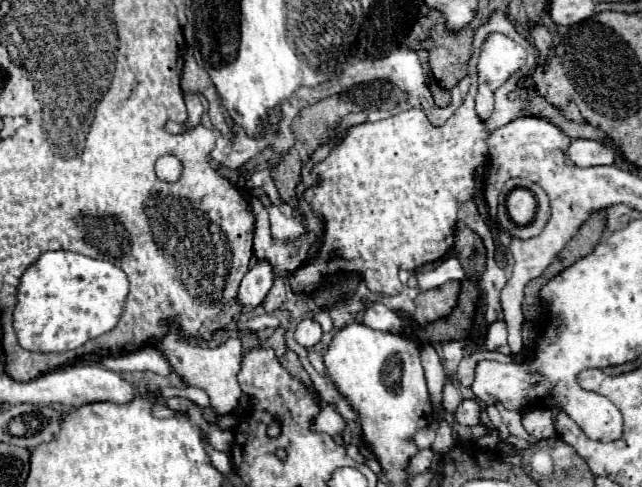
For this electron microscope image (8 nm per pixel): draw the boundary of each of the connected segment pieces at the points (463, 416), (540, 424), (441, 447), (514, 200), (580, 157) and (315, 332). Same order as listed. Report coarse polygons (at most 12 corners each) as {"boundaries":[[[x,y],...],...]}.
{"boundaries":[[[475,399],[463,401],[455,419],[461,425],[479,425],[481,405]],[[529,409],[523,427],[535,439],[555,435],[551,409]],[[445,419],[437,421],[435,453],[445,453],[455,445],[451,427]],[[529,189],[507,195],[507,213],[517,225],[533,221],[537,201]],[[575,139],[567,151],[579,167],[613,165],[607,145]],[[303,319],[295,329],[299,345],[317,345],[323,329],[315,319]]]}

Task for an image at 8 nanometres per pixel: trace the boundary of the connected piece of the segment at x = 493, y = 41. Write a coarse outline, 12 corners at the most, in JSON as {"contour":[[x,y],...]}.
{"contour":[[491,33],[479,55],[479,93],[525,65],[521,45]]}

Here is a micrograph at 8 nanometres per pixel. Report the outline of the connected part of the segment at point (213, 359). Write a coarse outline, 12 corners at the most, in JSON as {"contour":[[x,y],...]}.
{"contour":[[175,319],[151,343],[217,415],[237,407],[241,337],[191,343]]}

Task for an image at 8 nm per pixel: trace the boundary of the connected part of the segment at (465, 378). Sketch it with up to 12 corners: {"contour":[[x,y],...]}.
{"contour":[[477,351],[457,369],[459,381],[471,387],[479,361],[511,361],[499,351]]}

